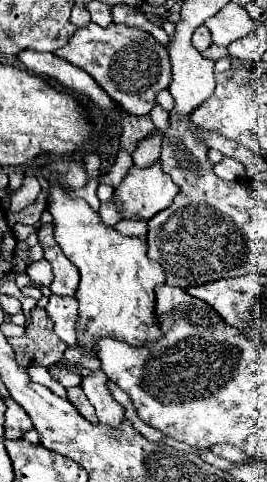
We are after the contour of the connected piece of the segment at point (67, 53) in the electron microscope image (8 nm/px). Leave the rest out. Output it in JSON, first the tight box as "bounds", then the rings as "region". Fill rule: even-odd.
{"bounds":[55,24,171,114],"region":[[[89,24],[79,28],[67,46],[55,52],[59,58],[89,72],[95,82],[127,112],[127,114],[149,114],[155,104],[155,94],[165,90],[171,82],[171,64],[167,60],[167,48],[161,46],[151,34],[141,28],[129,28],[123,24],[111,24],[101,28]]]}

